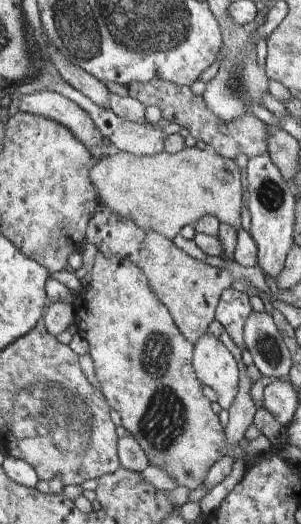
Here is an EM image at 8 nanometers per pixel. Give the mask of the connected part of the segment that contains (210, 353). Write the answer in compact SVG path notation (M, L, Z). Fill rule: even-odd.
M204 335L194 343L194 371L200 381L217 393L222 409L229 409L238 395L236 359L216 336Z

